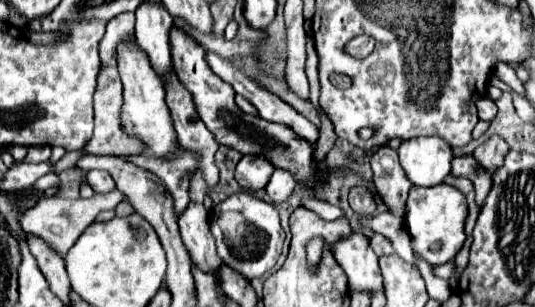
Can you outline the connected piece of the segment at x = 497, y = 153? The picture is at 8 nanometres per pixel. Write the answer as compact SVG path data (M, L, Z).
M491 136L487 142L483 142L481 146L475 148L475 158L477 162L489 170L491 174L495 172L495 168L499 168L499 164L503 164L503 156L509 152L507 142L501 136Z

